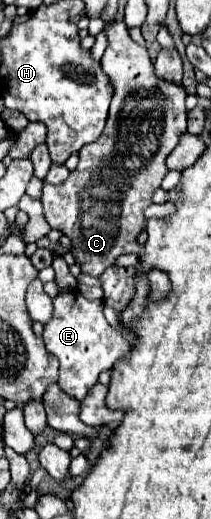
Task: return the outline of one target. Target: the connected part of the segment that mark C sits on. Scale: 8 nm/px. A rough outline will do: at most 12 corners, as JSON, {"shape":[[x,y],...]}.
{"shape":[[105,23],[103,135],[61,185],[51,229],[99,277],[137,253],[145,209],[187,133],[185,89]]}

